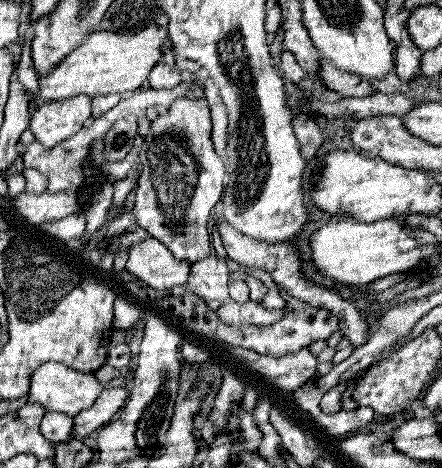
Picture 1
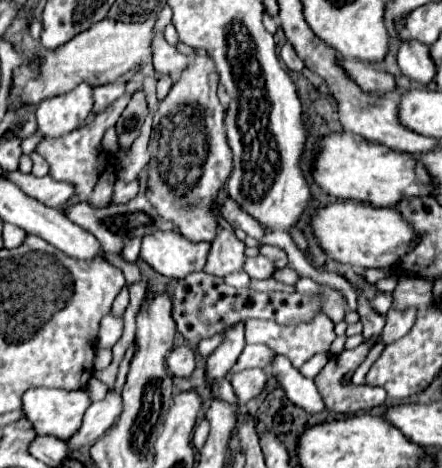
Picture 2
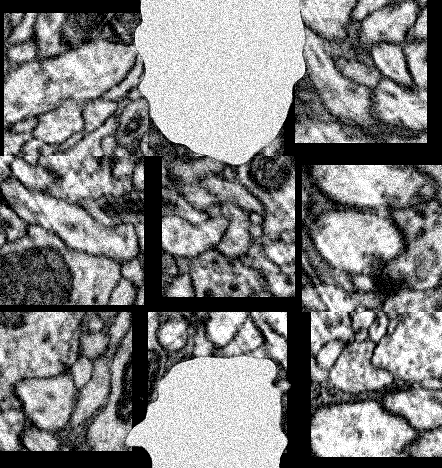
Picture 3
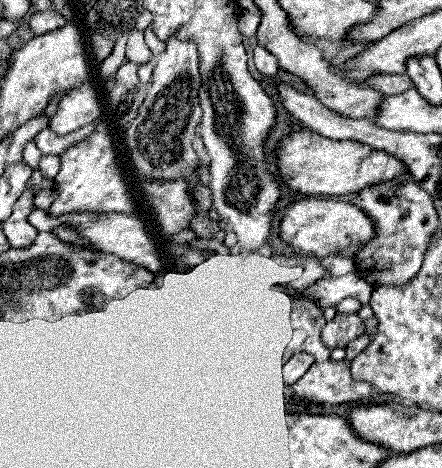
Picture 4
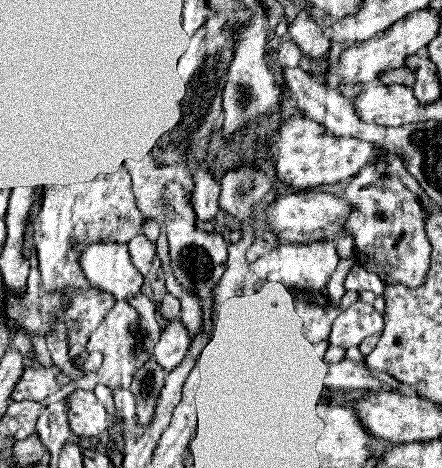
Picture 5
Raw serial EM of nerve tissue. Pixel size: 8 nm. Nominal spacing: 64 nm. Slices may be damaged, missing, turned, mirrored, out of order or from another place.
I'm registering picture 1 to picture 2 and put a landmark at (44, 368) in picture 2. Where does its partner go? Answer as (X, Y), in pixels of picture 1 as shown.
(61, 345)

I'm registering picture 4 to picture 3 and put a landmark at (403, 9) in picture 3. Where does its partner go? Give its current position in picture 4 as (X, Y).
(439, 17)

